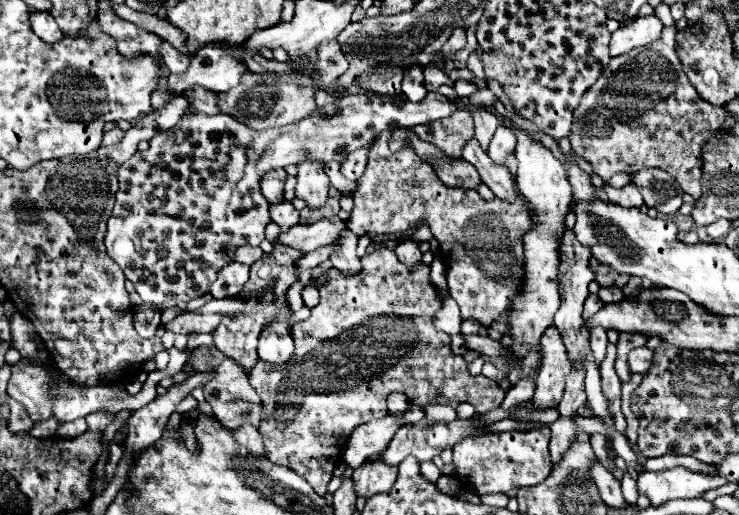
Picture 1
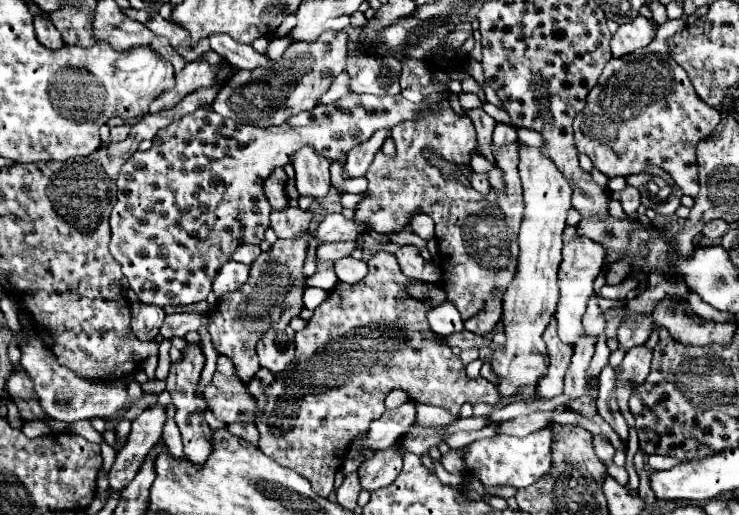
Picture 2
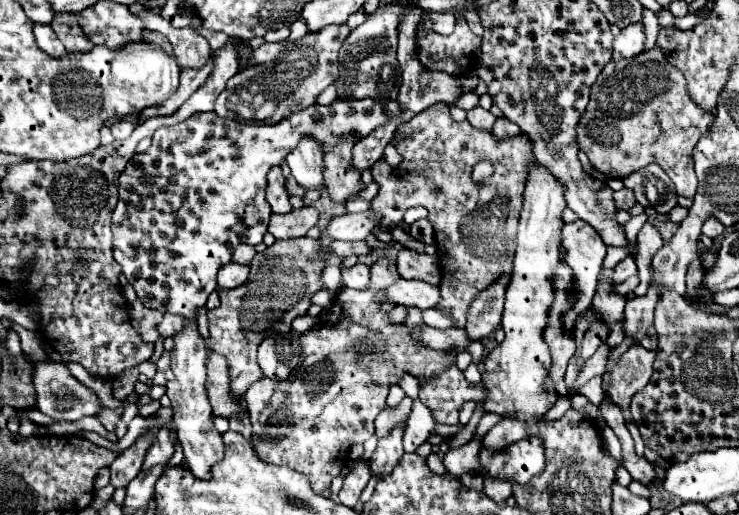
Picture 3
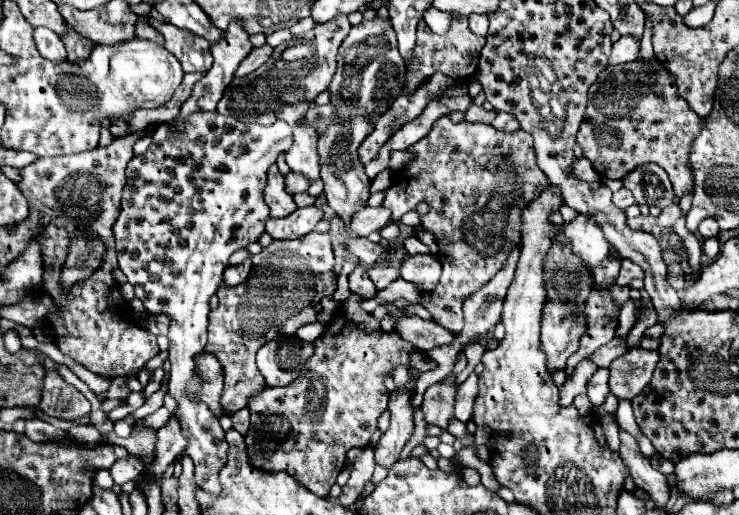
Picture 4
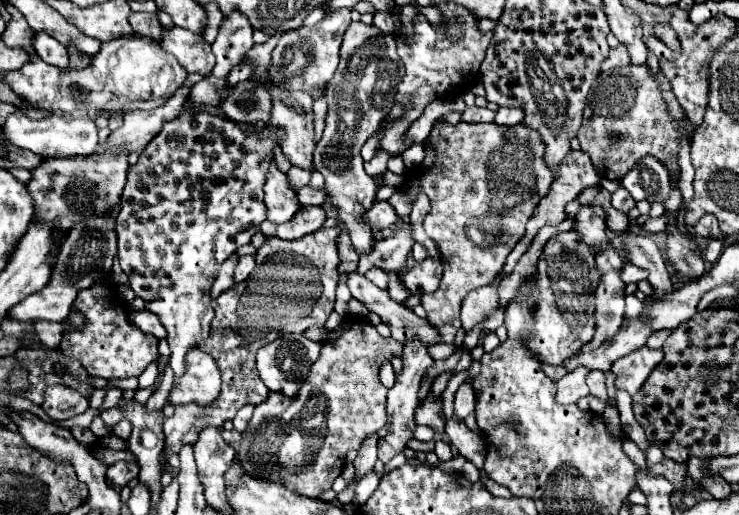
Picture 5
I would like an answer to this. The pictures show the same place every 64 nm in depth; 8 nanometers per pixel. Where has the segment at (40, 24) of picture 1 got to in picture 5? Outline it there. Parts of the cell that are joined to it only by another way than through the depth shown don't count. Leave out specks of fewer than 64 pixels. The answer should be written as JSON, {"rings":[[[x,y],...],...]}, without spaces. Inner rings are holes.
{"rings":[[[36,32],[34,34],[34,48],[38,52],[38,56],[56,66],[56,68],[68,68],[68,52],[66,46],[60,44],[56,38],[52,38],[50,34],[44,32]]]}

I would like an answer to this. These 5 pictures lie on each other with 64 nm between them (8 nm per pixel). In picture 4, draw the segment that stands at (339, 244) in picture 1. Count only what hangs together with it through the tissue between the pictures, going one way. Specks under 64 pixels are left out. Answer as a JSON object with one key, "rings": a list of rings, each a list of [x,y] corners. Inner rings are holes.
{"rings":[[[356,266],[354,272],[348,276],[348,282],[350,282],[350,290],[360,294],[362,298],[372,298],[376,294],[376,286],[368,278],[364,266]]]}

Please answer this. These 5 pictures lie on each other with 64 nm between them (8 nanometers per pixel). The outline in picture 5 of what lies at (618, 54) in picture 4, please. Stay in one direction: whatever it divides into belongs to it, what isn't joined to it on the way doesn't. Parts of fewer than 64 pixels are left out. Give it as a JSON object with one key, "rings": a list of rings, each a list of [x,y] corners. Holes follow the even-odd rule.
{"rings":[[[620,44],[620,46],[610,50],[610,56],[602,64],[602,70],[610,70],[610,68],[616,68],[616,66],[626,66],[626,64],[630,64],[628,48],[626,48],[626,44]]]}

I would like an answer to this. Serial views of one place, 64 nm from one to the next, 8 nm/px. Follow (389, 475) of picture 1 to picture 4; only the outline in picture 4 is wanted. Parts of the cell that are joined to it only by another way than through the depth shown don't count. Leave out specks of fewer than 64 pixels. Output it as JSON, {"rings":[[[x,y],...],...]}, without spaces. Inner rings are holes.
{"rings":[[[398,388],[394,394],[390,394],[390,428],[382,434],[378,440],[378,446],[374,450],[376,464],[384,468],[392,468],[392,464],[400,458],[400,452],[404,444],[408,442],[414,422],[412,422],[412,406],[410,406],[410,392]]]}

